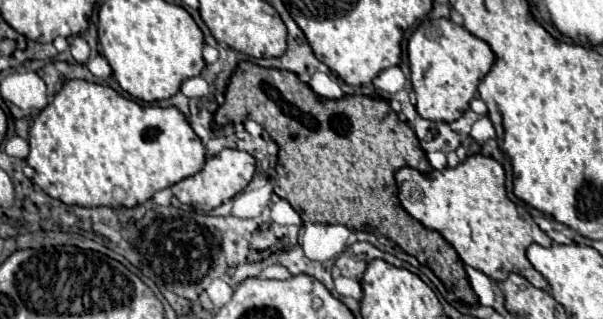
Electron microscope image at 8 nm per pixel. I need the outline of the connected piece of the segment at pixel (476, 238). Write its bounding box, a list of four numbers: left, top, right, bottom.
[396,155,552,291]

